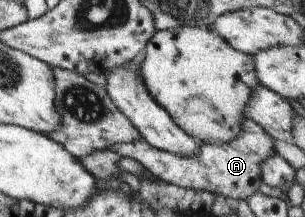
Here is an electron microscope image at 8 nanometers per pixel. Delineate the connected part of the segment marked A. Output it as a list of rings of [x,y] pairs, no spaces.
[[[251,119],[242,121],[242,128],[237,139],[227,145],[211,145],[200,143],[198,153],[192,157],[180,157],[167,151],[149,146],[143,139],[140,141],[113,145],[109,149],[120,157],[133,158],[143,166],[149,174],[186,189],[204,190],[211,194],[221,194],[225,199],[246,200],[258,191],[263,184],[260,175],[260,164],[276,154],[274,139],[271,138],[256,122]]]

